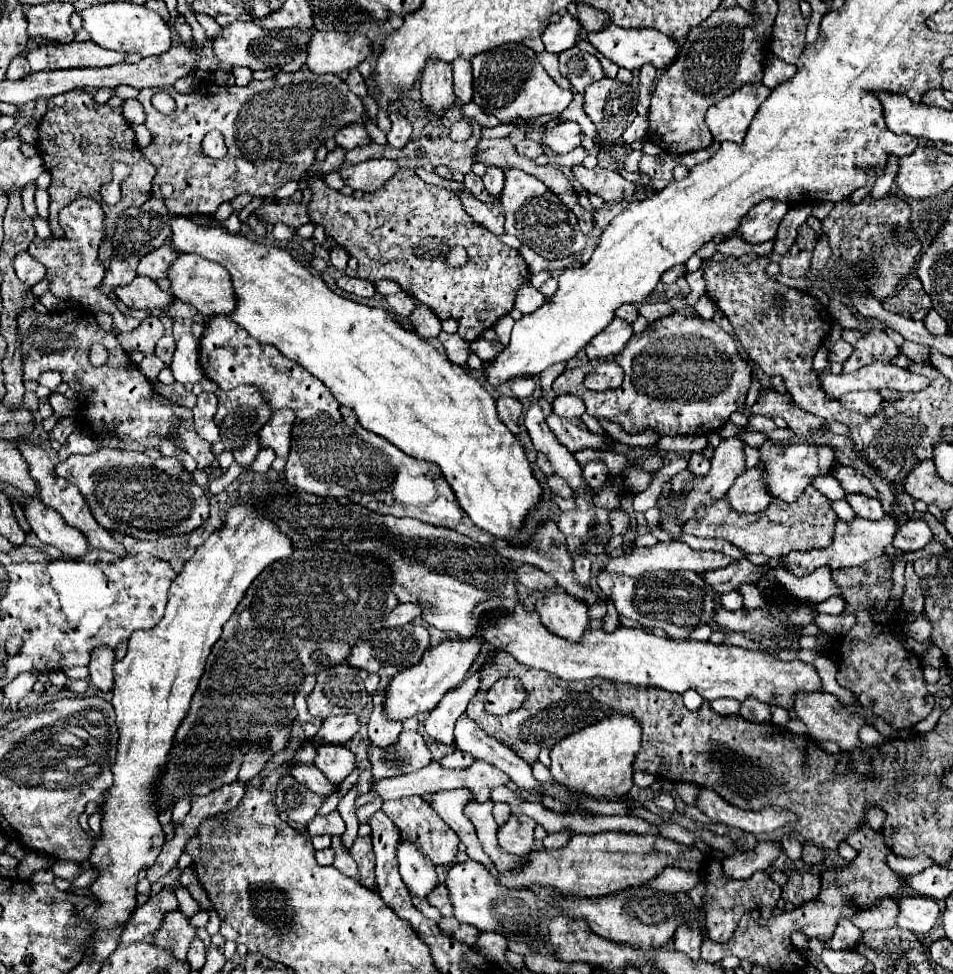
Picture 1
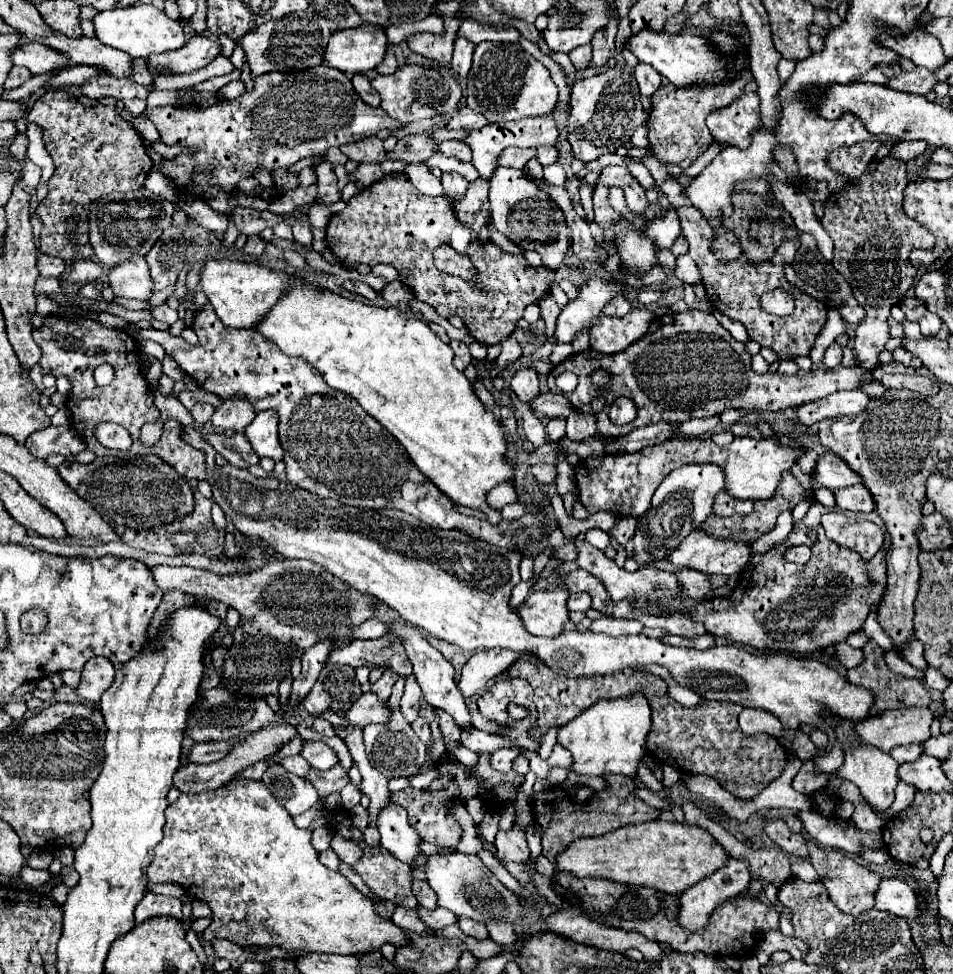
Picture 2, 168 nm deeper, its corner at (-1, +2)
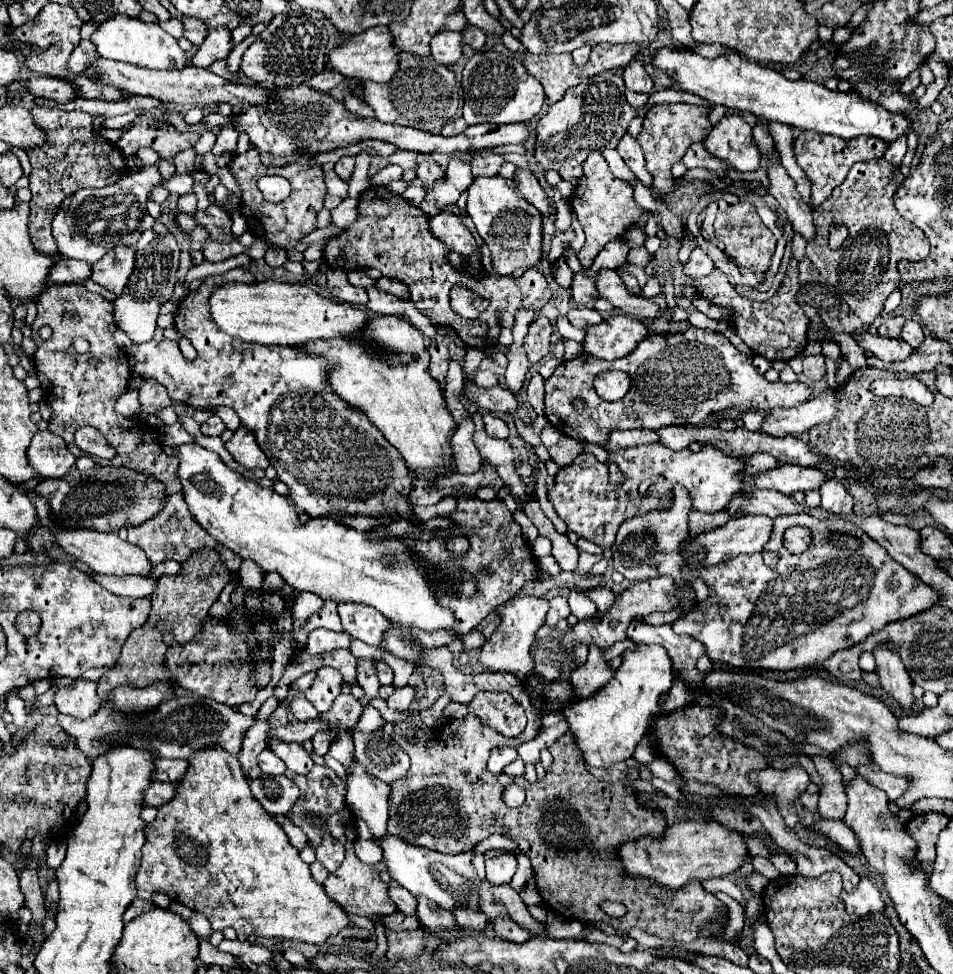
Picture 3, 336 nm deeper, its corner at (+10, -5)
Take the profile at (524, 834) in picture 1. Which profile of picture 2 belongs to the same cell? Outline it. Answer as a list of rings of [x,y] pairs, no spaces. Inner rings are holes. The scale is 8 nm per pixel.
[[[514,825],[510,831],[498,831],[494,845],[498,849],[498,857],[504,861],[524,863],[530,859],[530,849],[526,843],[526,831],[520,829],[518,825]]]

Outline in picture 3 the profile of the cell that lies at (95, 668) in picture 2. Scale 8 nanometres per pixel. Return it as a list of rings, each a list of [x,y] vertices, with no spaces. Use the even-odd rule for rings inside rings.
[[[77,680],[75,684],[57,690],[53,704],[61,714],[73,716],[77,720],[87,720],[101,708],[101,698],[97,696],[95,682]]]

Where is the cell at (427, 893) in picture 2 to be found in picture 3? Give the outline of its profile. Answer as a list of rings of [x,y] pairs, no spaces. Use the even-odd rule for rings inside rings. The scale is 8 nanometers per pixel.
[[[401,886],[389,888],[389,898],[395,902],[395,906],[397,906],[397,910],[401,914],[413,916],[417,912],[417,906],[415,906],[417,900],[415,900],[415,896],[411,892],[405,892],[405,888],[401,888]]]

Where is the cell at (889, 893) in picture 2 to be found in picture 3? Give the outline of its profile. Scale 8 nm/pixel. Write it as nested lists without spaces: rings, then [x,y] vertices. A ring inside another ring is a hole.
[[[861,878],[853,892],[845,892],[843,890],[839,900],[841,900],[841,904],[843,904],[847,914],[865,916],[865,914],[883,910],[881,892],[875,888],[875,884],[869,878]]]

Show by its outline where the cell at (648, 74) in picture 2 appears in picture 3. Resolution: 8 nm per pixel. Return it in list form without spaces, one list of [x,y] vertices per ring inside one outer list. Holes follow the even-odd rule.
[[[637,60],[629,62],[627,70],[623,72],[623,80],[625,86],[633,92],[645,92],[645,94],[653,92],[653,82],[649,80],[649,76],[645,76],[645,70],[641,64],[637,64]]]

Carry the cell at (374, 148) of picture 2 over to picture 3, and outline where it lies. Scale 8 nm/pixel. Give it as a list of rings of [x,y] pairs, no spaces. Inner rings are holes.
[[[343,156],[337,164],[335,164],[335,172],[337,176],[343,180],[343,182],[349,182],[351,174],[353,174],[353,168],[355,168],[355,156]]]

